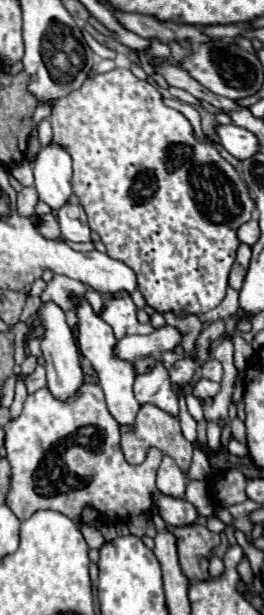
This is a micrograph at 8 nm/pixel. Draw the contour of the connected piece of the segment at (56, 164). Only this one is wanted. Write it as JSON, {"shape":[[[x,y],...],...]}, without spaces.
{"shape":[[[48,144],[34,160],[34,178],[34,188],[40,200],[44,200],[52,210],[58,210],[72,194],[72,158],[64,148]]]}

